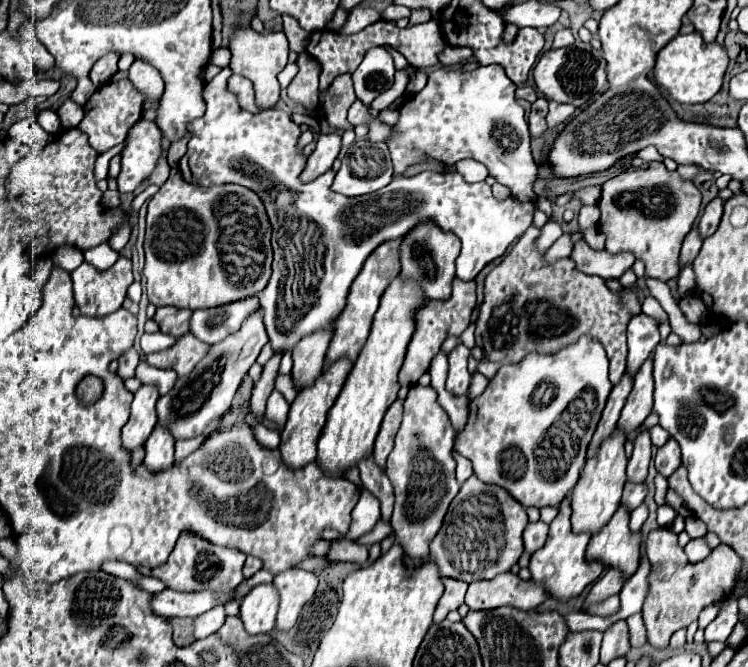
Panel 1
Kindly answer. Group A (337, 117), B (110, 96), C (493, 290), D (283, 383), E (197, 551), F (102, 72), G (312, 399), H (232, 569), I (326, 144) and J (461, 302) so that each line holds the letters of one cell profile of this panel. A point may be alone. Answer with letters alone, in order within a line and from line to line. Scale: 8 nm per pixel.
A
B
C
D
E H
F
G
I
J

